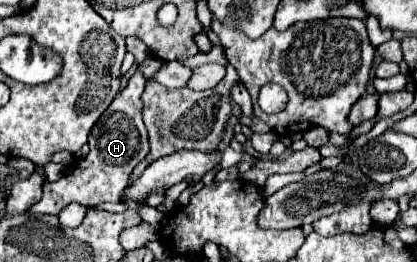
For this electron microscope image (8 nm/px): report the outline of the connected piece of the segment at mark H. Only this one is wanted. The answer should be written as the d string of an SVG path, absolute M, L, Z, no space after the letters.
M136 71L128 85L114 97L110 107L102 113L98 123L90 131L90 153L84 161L74 161L66 167L64 175L56 183L44 183L44 195L38 203L34 203L28 213L56 215L68 203L78 201L82 205L98 205L98 203L118 203L124 187L128 187L128 177L132 169L148 155L148 135L142 123L142 91L146 87L146 79L140 71Z

